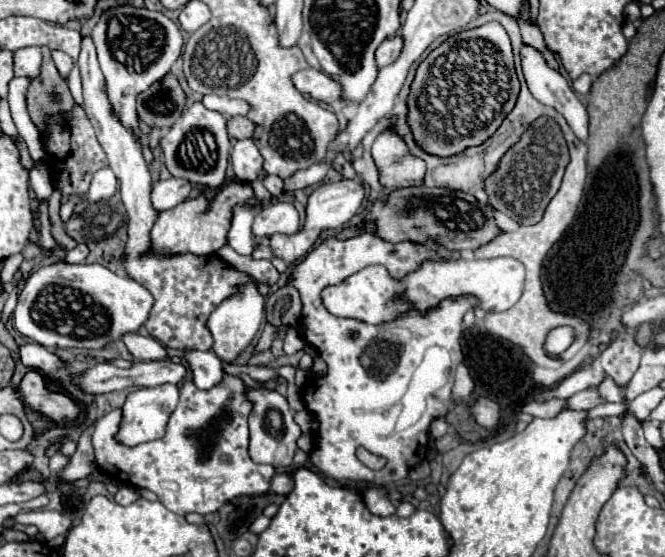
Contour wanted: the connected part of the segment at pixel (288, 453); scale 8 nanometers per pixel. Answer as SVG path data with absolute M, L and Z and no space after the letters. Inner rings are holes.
M248 390L248 398L254 402L254 410L250 414L250 458L256 464L272 464L274 468L292 466L296 440L300 438L300 426L294 422L294 412L290 410L284 396L276 390Z

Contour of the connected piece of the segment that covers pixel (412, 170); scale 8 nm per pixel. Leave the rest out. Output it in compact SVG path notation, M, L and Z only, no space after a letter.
M382 132L372 144L372 156L380 168L384 196L394 188L422 184L426 164L408 154L406 144L396 132Z

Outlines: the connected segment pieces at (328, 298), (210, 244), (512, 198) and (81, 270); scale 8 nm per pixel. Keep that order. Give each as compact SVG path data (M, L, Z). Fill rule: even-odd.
M458 258L458 260L424 260L418 270L410 272L402 280L394 280L380 264L366 266L360 272L348 276L336 286L322 290L322 302L332 316L356 318L366 324L384 324L396 320L408 310L426 314L438 308L444 298L476 296L476 308L484 312L502 312L518 302L524 288L524 266L514 258Z
M232 182L224 186L212 202L208 202L204 196L196 196L192 200L186 200L178 204L172 210L160 212L154 228L150 232L150 248L148 252L154 256L178 256L178 254L196 254L196 256L210 256L216 254L226 244L226 232L230 228L230 216L232 206L242 204L254 196L252 188L246 182Z
M536 118L520 136L520 140L502 156L498 168L484 180L484 190L494 210L504 212L518 224L538 224L548 202L562 184L570 154L560 126L548 118Z
M54 262L36 270L24 284L16 310L14 328L32 342L48 348L90 348L98 350L124 334L138 332L148 320L154 298L128 276L118 276L100 264Z

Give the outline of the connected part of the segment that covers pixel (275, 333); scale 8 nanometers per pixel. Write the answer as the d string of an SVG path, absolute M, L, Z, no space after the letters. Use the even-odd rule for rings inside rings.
M266 324L264 326L264 332L258 340L258 346L256 346L256 352L262 352L262 350L268 350L270 344L276 340L276 338L284 338L288 332L288 326L282 324L282 326L272 326L272 324Z

